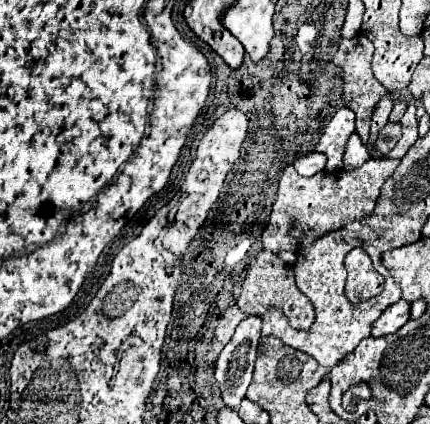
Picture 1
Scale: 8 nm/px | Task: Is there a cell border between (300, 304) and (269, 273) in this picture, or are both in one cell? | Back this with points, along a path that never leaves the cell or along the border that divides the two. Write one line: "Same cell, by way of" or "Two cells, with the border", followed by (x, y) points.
Same cell, by way of (282, 287)

